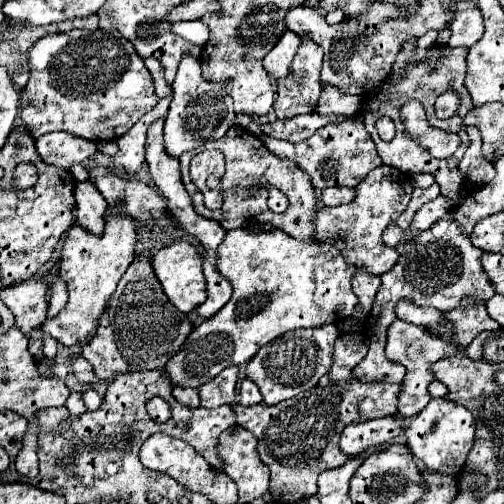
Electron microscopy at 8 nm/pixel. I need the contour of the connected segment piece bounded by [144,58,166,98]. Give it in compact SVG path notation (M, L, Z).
M146 58L144 62L146 62L146 68L152 74L158 98L166 98L166 80L164 80L164 68L162 68L162 64L156 58Z

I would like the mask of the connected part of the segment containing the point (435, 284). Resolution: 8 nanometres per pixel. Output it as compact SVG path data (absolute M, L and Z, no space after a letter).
M448 210L438 222L434 222L428 230L418 234L414 240L408 240L402 244L402 252L394 268L384 272L382 286L378 288L378 294L374 298L372 314L366 320L366 332L370 338L370 348L366 358L354 366L352 376L360 382L390 382L400 384L404 378L404 368L401 364L392 362L384 354L388 326L396 320L394 310L398 300L408 298L416 306L434 306L438 310L452 310L460 304L464 298L474 300L490 300L496 292L490 284L486 272L480 264L482 250L474 248L460 228L460 224L454 220L452 212Z

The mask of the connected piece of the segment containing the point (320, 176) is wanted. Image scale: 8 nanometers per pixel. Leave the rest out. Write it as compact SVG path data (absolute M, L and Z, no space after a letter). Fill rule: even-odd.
M346 120L340 124L328 124L320 130L316 130L310 138L302 140L302 142L286 142L286 140L274 140L270 136L262 136L266 148L270 148L270 152L274 152L280 158L292 160L298 168L302 168L310 180L312 186L316 190L324 190L330 186L348 186L348 188L356 188L364 176L378 168L382 164L374 142L370 140L370 134L364 130L362 120Z

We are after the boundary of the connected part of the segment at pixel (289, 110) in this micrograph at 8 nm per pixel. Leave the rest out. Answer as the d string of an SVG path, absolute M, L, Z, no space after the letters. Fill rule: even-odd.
M302 36L302 44L298 46L290 66L290 74L278 80L274 106L278 118L314 112L320 98L320 70L322 48L308 36Z

